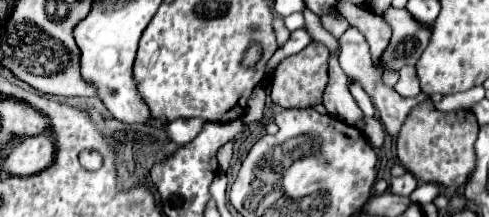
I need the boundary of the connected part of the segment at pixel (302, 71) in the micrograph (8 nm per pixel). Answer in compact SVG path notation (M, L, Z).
M313 42L305 50L291 54L285 60L281 60L281 64L277 66L277 70L271 78L271 100L285 110L289 110L289 108L309 108L309 106L321 104L325 86L329 82L327 60L329 60L329 52L319 42Z

